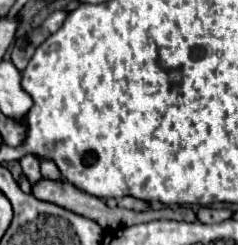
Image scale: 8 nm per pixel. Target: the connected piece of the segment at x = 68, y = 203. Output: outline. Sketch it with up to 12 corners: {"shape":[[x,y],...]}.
{"shape":[[44,179],[32,185],[40,201],[56,203],[104,229],[132,227],[154,219],[198,221],[190,207],[130,211],[68,181]]}

